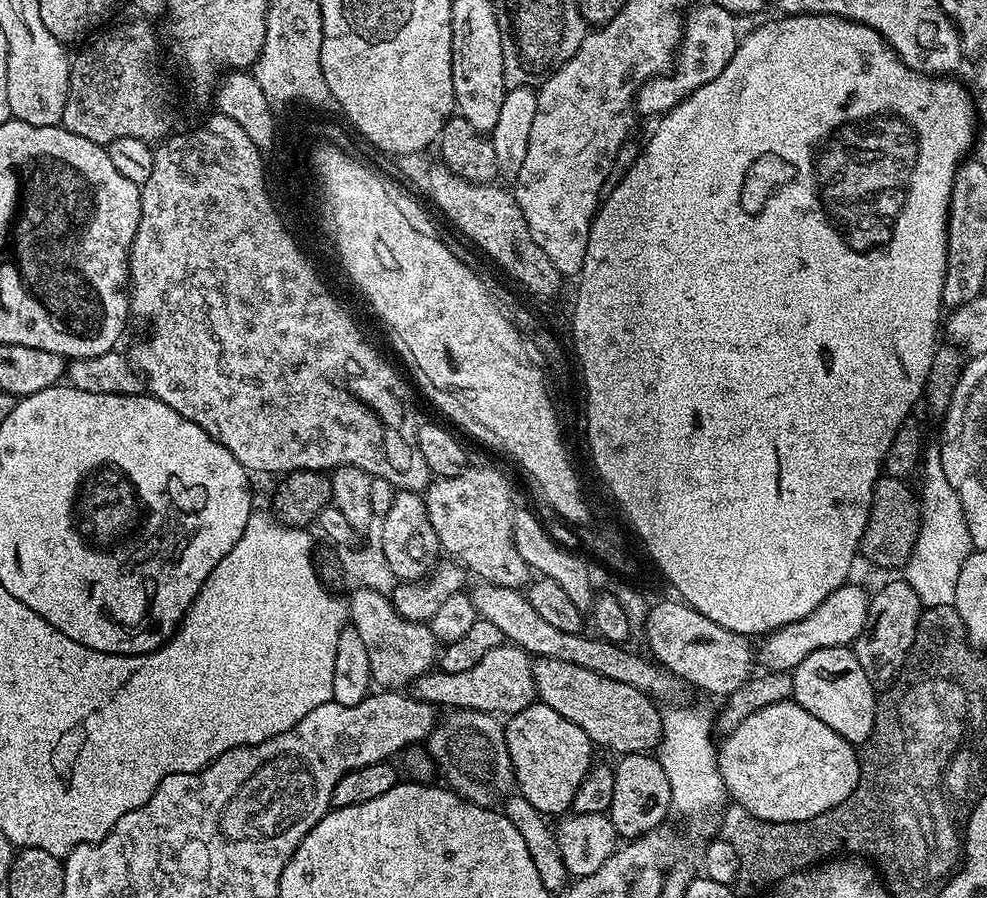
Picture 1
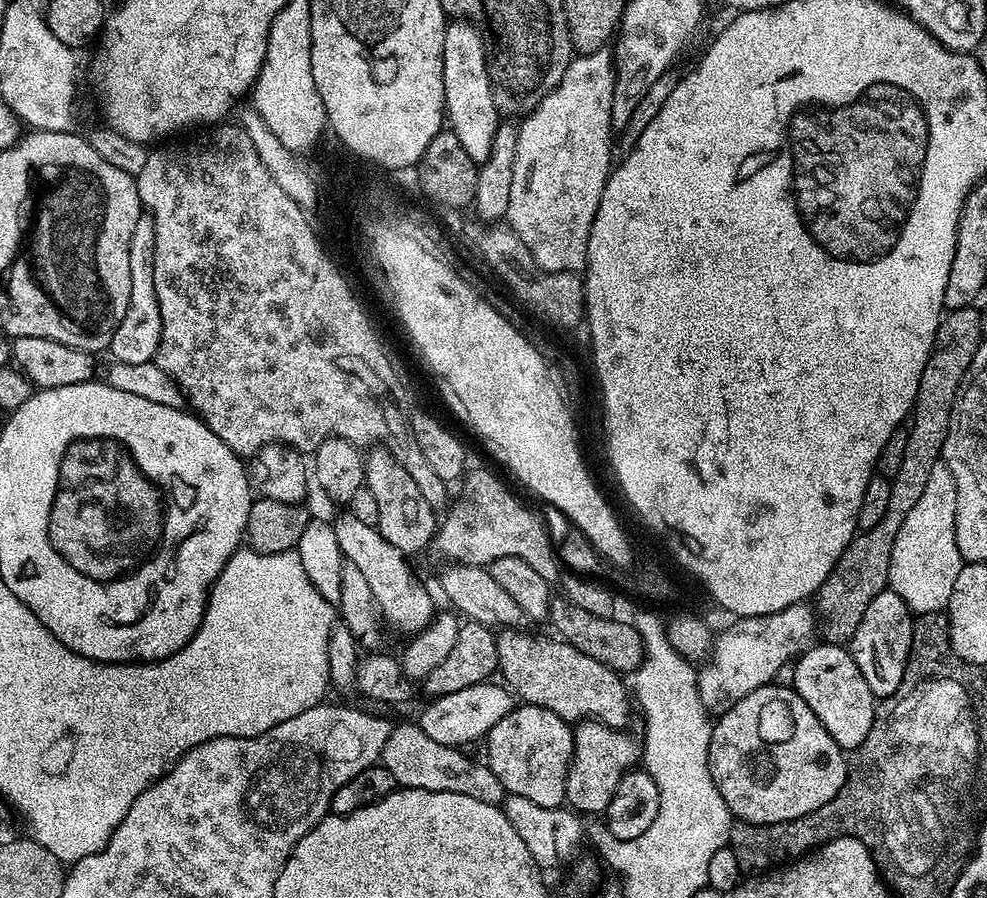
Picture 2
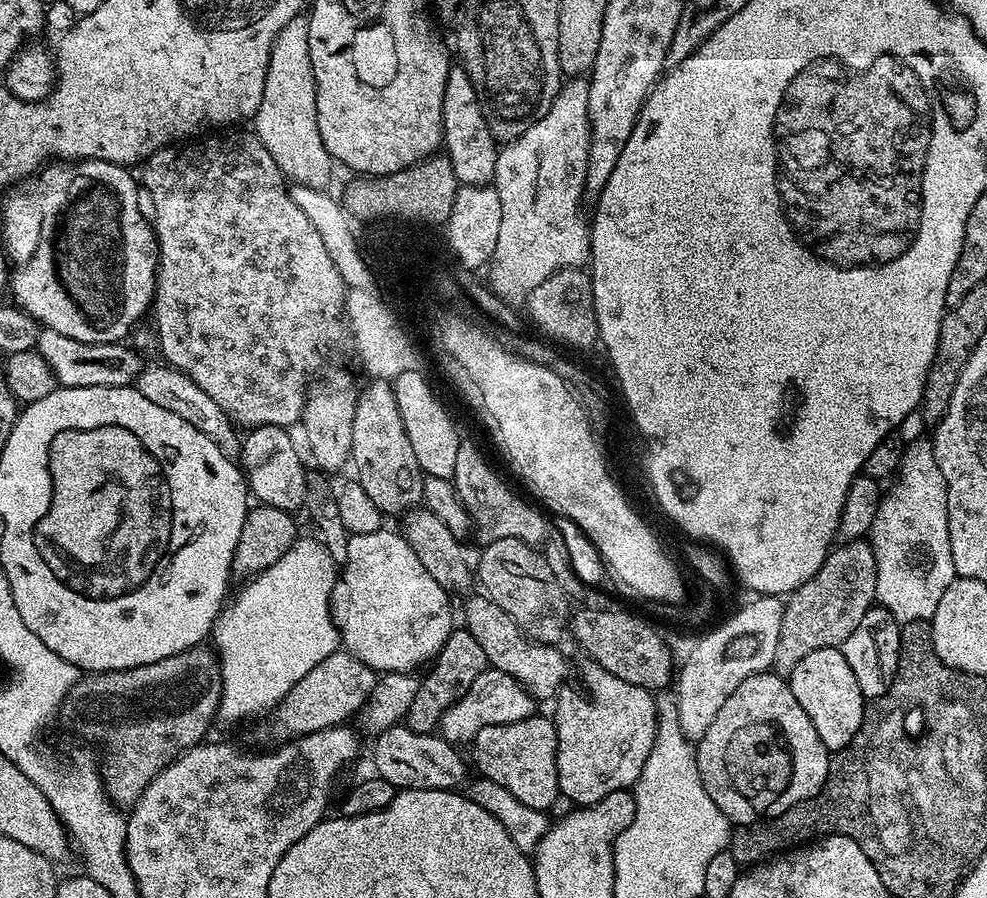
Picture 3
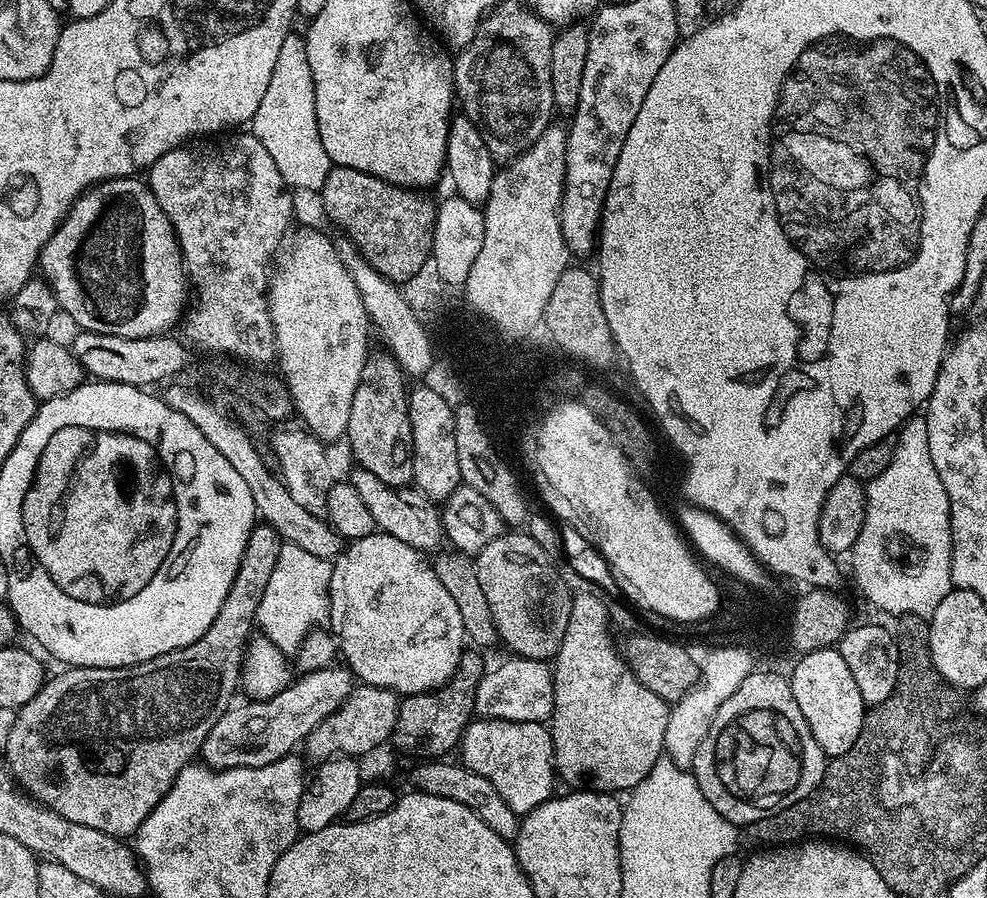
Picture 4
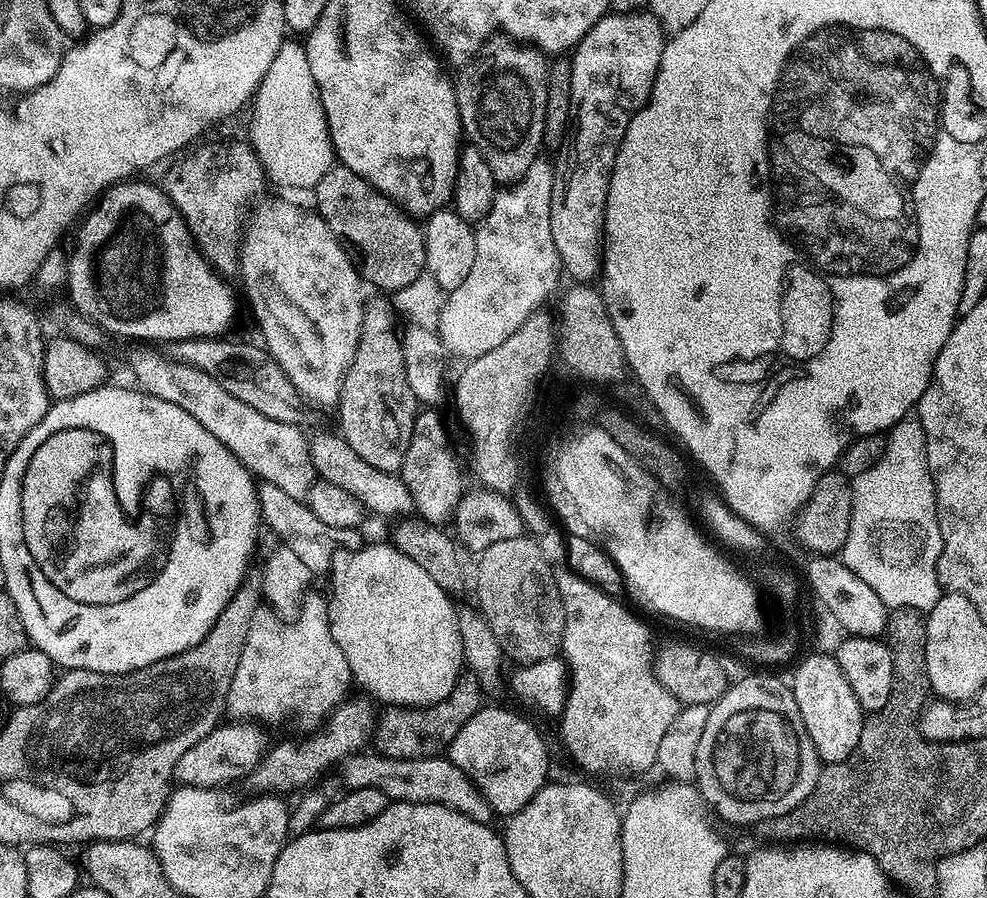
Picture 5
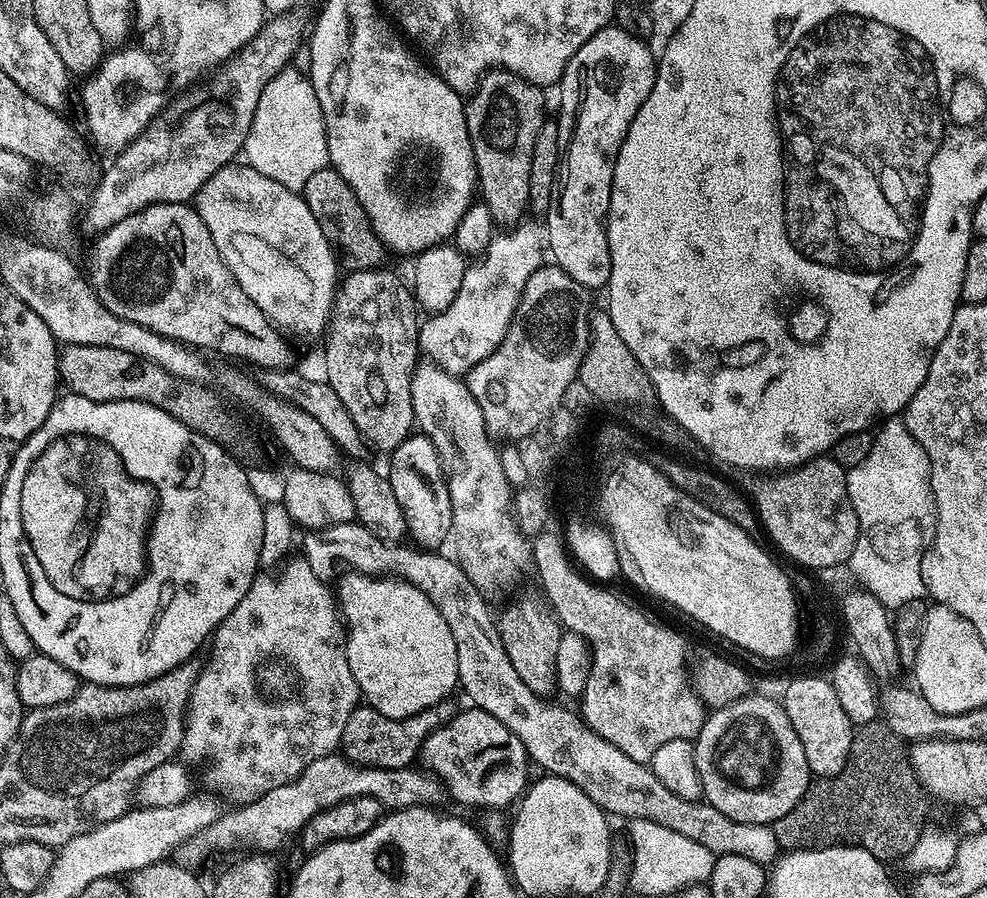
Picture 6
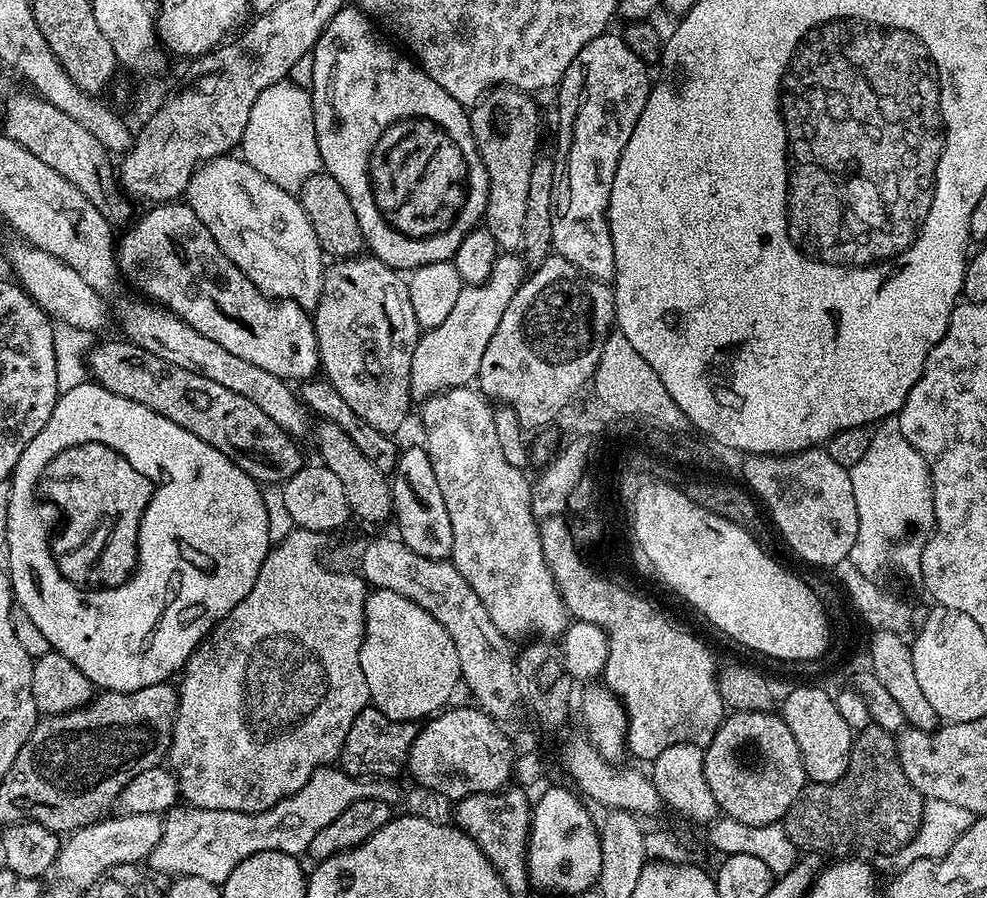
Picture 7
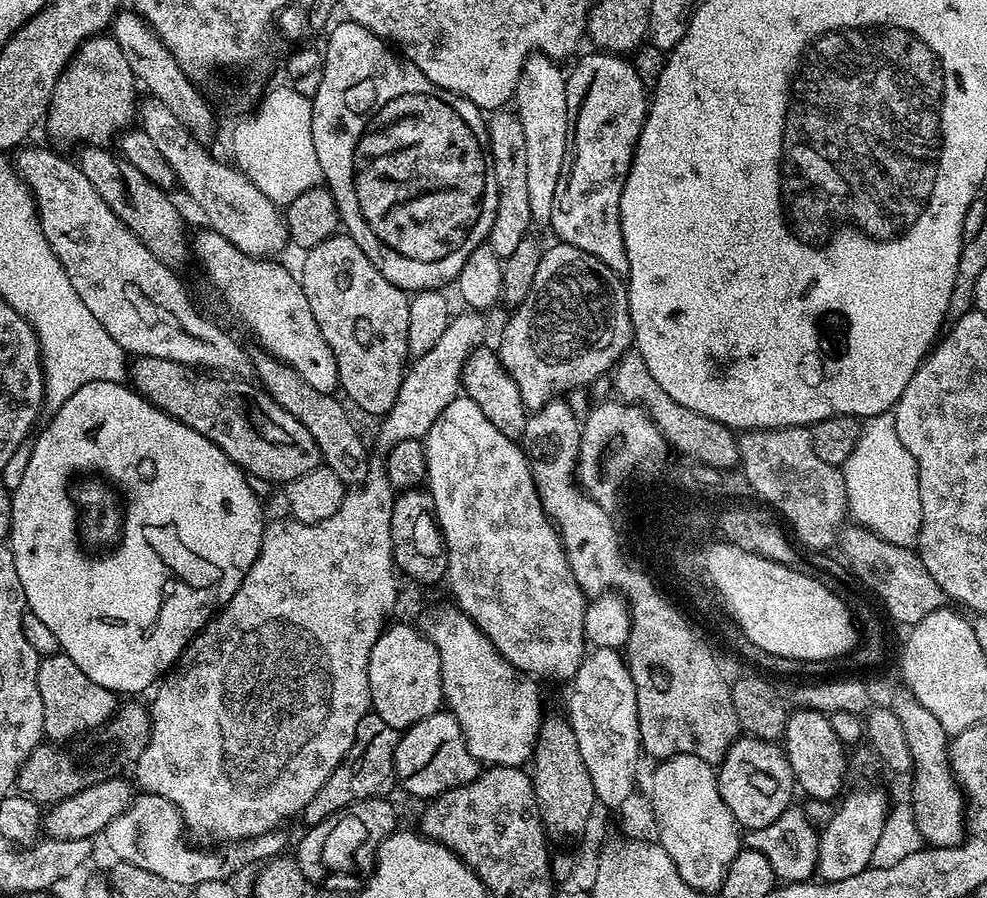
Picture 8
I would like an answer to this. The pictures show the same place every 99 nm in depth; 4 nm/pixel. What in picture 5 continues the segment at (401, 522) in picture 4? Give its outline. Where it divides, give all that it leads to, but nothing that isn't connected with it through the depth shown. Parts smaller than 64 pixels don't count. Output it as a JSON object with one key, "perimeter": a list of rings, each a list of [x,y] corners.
{"perimeter":[[[335,431],[332,432],[320,432],[316,437],[311,437],[308,445],[308,459],[315,468],[315,475],[326,482],[334,482],[334,486],[339,486],[349,494],[354,494],[354,498],[362,501],[369,513],[377,512],[380,516],[411,513],[413,507],[410,490],[406,490],[399,475],[394,472],[383,472],[370,466],[370,462],[358,458],[358,454],[350,450],[343,436]]]}

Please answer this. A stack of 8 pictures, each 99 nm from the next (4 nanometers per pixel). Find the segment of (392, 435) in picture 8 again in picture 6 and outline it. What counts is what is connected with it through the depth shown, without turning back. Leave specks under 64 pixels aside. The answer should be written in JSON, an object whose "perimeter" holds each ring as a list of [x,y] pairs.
{"perimeter":[[[520,222],[507,230],[497,231],[492,237],[490,246],[479,259],[465,267],[462,286],[458,286],[458,294],[454,294],[454,302],[450,302],[446,310],[429,315],[428,321],[425,324],[423,321],[419,325],[421,353],[431,363],[445,368],[451,376],[463,377],[471,368],[478,366],[482,358],[486,358],[499,346],[510,326],[512,315],[516,313],[518,302],[526,290],[526,282],[530,282],[532,275],[545,263],[546,244],[542,239],[541,229],[539,232],[534,225],[524,223]]]}

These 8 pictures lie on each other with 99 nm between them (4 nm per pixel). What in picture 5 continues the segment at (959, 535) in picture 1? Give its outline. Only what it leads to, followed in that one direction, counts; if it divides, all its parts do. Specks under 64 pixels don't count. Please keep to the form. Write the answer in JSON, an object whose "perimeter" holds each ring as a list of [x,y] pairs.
{"perimeter":[[[909,414],[886,433],[886,450],[866,474],[851,477],[852,513],[850,514],[850,534],[842,549],[844,565],[882,602],[888,609],[917,608],[927,614],[940,601],[942,589],[940,579],[936,577],[938,558],[942,554],[942,530],[938,522],[936,509],[936,491],[928,465],[926,454],[926,434],[922,422],[915,415]]]}

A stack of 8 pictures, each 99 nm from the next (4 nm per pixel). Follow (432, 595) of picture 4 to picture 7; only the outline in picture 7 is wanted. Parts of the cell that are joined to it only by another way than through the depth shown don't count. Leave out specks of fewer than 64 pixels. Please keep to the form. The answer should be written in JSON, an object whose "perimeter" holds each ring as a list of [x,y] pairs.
{"perimeter":[[[385,588],[369,591],[364,604],[360,665],[362,674],[366,674],[371,707],[391,720],[420,722],[437,715],[462,684],[458,650],[442,622],[410,598]]]}

